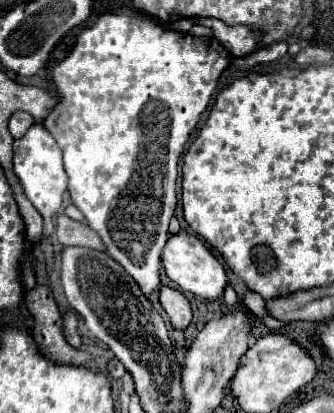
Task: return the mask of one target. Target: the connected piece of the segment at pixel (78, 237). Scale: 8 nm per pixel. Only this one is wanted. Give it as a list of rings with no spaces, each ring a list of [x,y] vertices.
[[[59,215],[57,219],[57,239],[61,245],[77,245],[77,247],[89,247],[95,251],[105,251],[105,245],[89,225],[69,219],[67,215]]]

